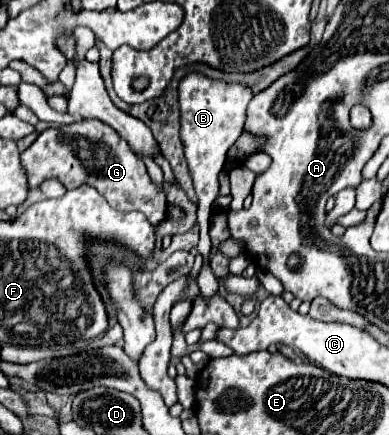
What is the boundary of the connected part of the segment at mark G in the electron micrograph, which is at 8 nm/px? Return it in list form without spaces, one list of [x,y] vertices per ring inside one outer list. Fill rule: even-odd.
[[[80,119],[70,125],[42,131],[22,153],[22,167],[28,177],[28,189],[36,189],[46,179],[58,179],[66,189],[74,189],[82,185],[82,181],[88,181],[116,211],[140,211],[152,225],[158,225],[166,217],[164,191],[150,181],[144,161],[140,161],[140,157],[128,149],[128,143],[102,121]]]

